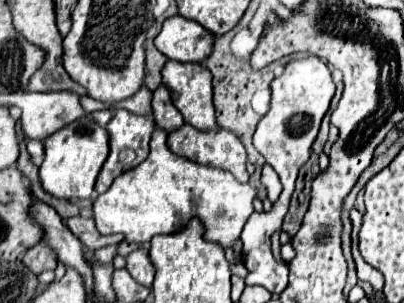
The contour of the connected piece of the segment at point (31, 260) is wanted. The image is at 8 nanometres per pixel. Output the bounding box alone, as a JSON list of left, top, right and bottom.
[22,241,58,275]

